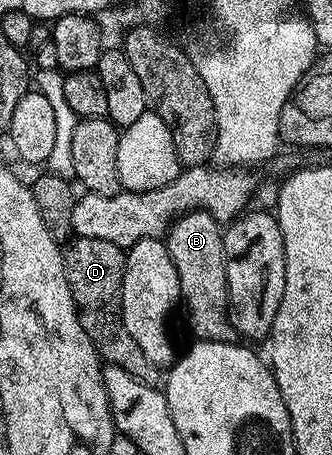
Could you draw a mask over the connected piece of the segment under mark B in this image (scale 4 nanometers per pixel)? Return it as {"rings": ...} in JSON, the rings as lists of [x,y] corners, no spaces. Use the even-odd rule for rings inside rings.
{"rings":[[[199,210],[185,212],[178,217],[164,237],[166,249],[180,278],[180,308],[186,311],[186,324],[195,341],[215,340],[233,344],[236,340],[228,311],[230,295],[226,281],[226,255],[222,245],[223,231],[223,225],[217,218]]]}

